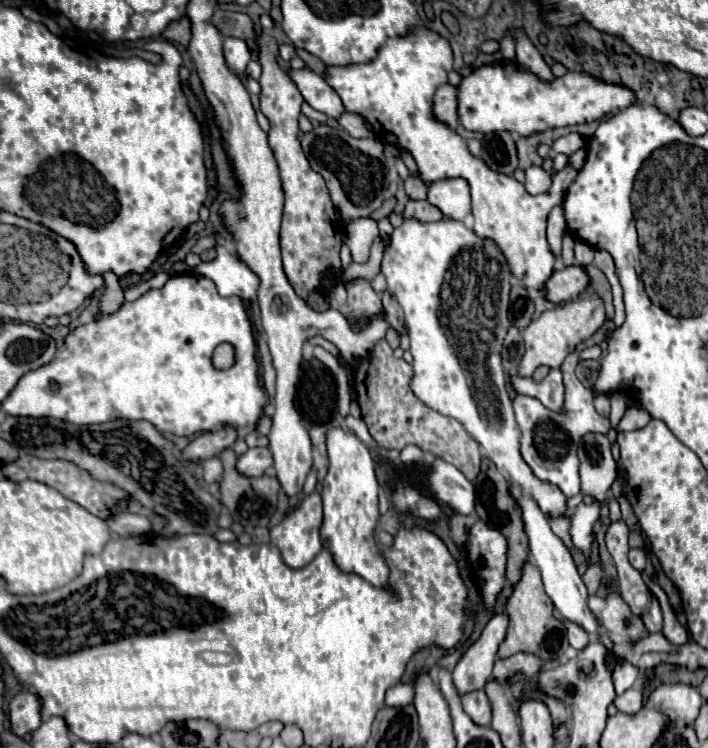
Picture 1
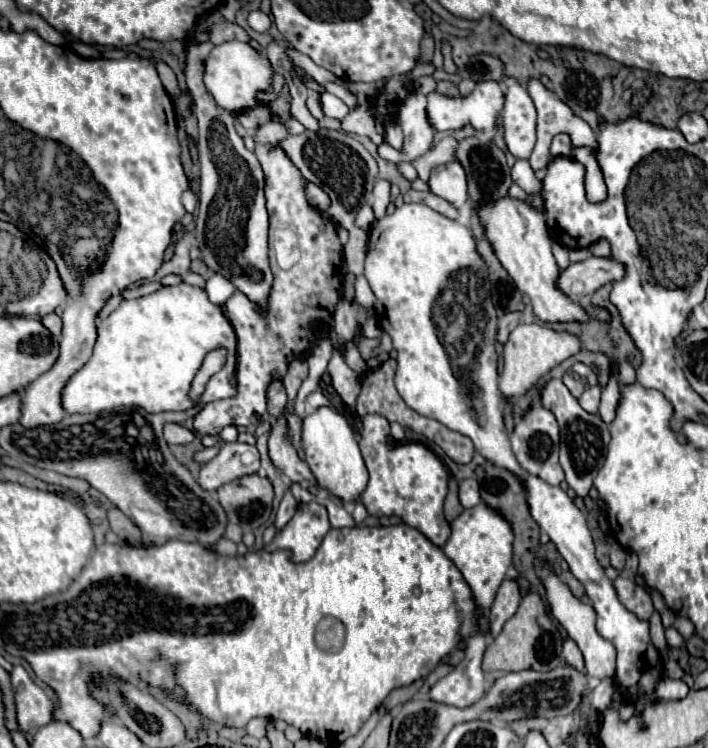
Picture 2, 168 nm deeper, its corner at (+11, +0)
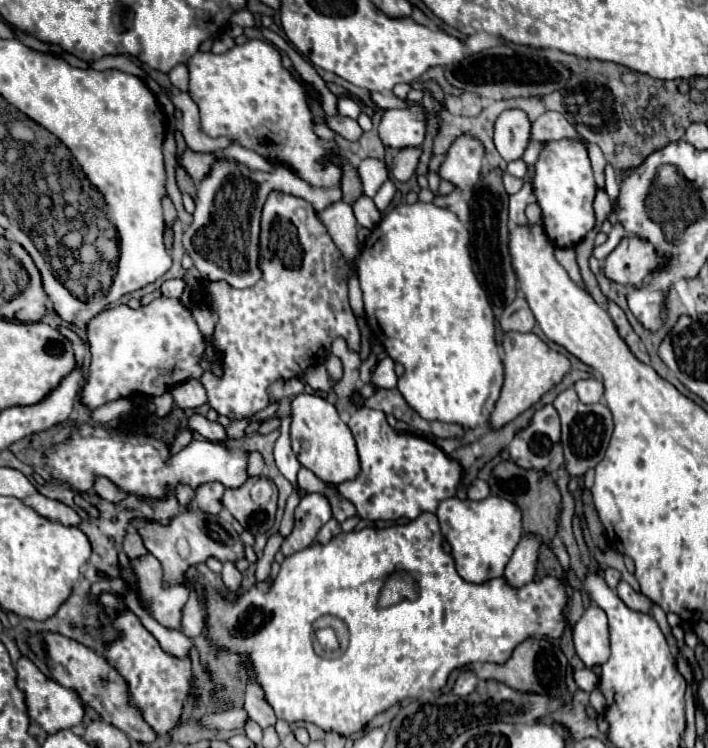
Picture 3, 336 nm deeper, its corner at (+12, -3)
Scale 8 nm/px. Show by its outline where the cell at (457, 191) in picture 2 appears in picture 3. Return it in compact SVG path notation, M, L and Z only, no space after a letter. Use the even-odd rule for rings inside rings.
M462 135L448 149L438 175L440 175L440 179L444 179L444 181L452 183L456 189L460 189L466 197L470 193L470 187L480 177L482 159L484 159L482 143L478 139L474 139L472 135Z

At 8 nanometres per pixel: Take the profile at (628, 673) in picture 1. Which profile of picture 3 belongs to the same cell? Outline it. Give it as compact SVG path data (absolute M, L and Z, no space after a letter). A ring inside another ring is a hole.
M588 607L580 621L572 629L576 655L584 661L586 667L604 665L610 657L608 643L608 621L606 613L600 607Z

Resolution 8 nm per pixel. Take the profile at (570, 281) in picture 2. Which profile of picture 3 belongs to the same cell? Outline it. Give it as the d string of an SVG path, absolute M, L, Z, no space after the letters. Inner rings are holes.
M624 237L606 257L600 273L620 285L640 285L648 273L656 271L662 259L654 247L640 237Z

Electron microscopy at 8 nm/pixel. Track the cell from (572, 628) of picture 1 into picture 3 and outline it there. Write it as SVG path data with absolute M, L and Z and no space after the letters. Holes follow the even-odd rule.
M576 669L574 671L574 681L576 681L576 685L580 687L580 689L584 689L584 691L594 691L596 687L598 687L598 677L596 677L596 673L592 671L592 669Z

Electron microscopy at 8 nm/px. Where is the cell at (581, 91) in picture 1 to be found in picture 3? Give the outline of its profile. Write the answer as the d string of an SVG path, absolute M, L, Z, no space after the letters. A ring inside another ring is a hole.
M422 103L408 109L388 109L380 121L380 139L390 149L420 147L426 135L426 111Z

